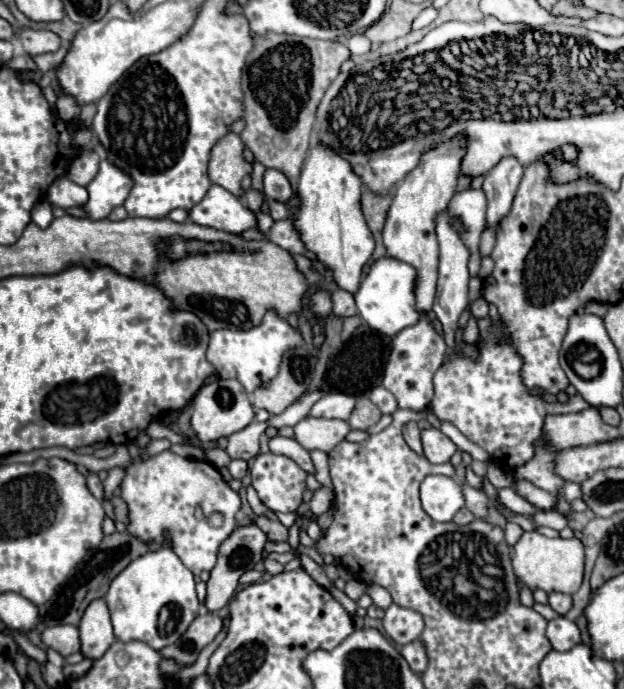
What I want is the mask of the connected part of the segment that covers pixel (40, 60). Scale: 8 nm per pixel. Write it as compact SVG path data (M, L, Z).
M64 42L64 44L62 44L62 48L58 50L58 54L42 54L42 56L36 56L36 58L34 58L34 62L38 64L40 72L44 74L44 70L50 70L52 66L60 64L60 62L64 60L64 56L68 54L68 48L70 48L70 42Z

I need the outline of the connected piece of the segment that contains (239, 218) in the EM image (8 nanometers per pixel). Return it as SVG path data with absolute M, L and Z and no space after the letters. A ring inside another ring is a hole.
M210 186L204 200L188 210L188 218L194 224L210 226L230 234L240 234L256 226L256 216L236 196L220 186Z

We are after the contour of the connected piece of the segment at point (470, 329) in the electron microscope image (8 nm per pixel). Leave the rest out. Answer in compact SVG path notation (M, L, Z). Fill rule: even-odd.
M472 316L469 318L464 329L463 340L469 344L477 343L479 340L479 329L477 326L477 320Z

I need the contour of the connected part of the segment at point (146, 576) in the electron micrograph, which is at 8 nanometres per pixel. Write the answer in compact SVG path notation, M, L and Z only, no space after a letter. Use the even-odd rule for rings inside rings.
M172 548L150 550L132 560L110 584L104 602L112 616L114 634L122 642L140 640L160 650L174 644L196 618L200 602L194 574L182 564Z

